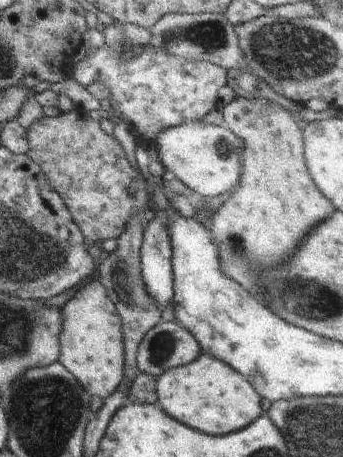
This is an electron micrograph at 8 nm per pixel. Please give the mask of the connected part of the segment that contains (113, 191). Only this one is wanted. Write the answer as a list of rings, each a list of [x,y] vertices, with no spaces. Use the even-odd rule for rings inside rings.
[[[74,107],[73,110],[62,111],[57,116],[44,115],[34,121],[27,131],[30,149],[26,154],[41,167],[54,191],[61,195],[88,241],[93,243],[97,240],[118,239],[125,233],[134,215],[143,219],[148,217],[148,191],[151,187],[147,177],[139,169],[132,169],[120,143],[108,137],[100,129],[98,121],[88,117],[81,108]]]

